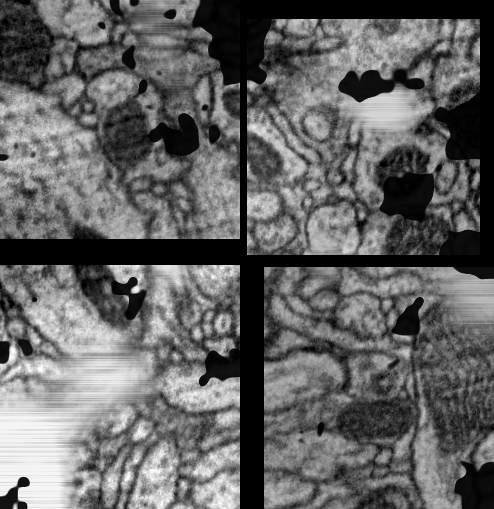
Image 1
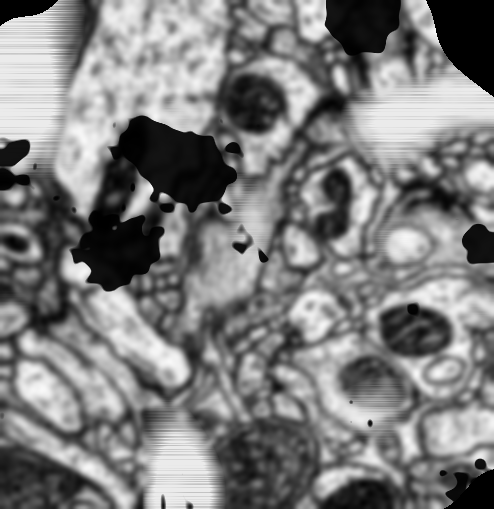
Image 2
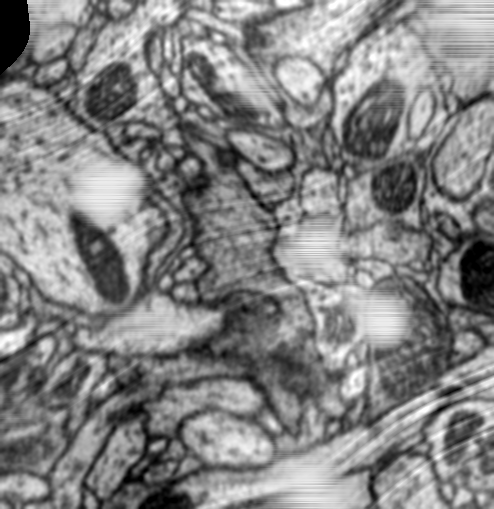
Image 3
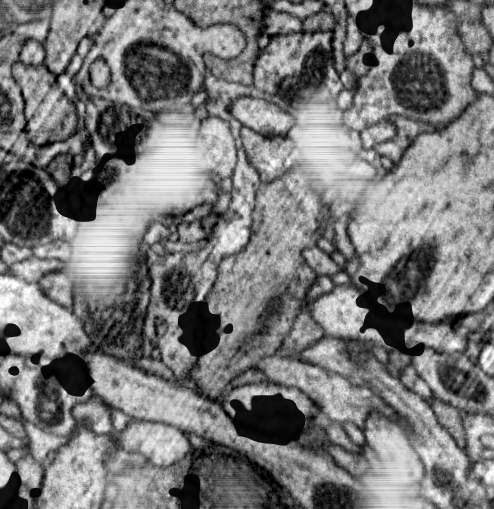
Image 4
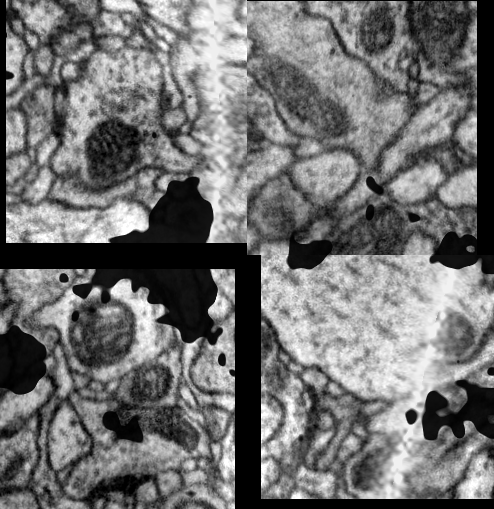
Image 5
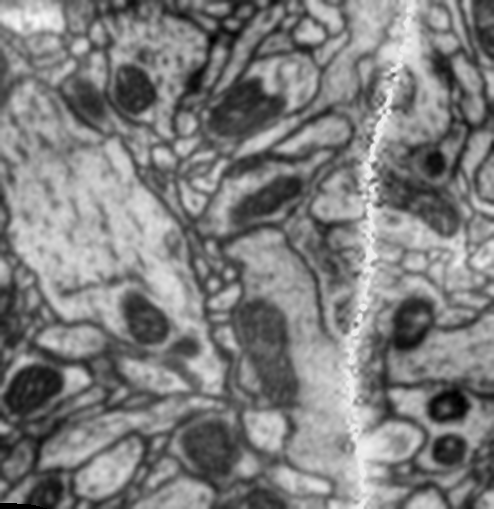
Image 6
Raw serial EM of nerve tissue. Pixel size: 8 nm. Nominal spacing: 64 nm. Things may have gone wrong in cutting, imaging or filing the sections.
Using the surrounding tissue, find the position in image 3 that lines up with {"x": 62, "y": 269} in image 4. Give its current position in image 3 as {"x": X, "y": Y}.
{"x": 456, "y": 329}

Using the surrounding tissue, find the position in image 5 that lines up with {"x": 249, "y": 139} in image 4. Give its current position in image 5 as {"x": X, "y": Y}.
{"x": 27, "y": 433}

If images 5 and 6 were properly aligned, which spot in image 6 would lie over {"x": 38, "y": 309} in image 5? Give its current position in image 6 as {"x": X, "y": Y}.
{"x": 352, "y": 53}

